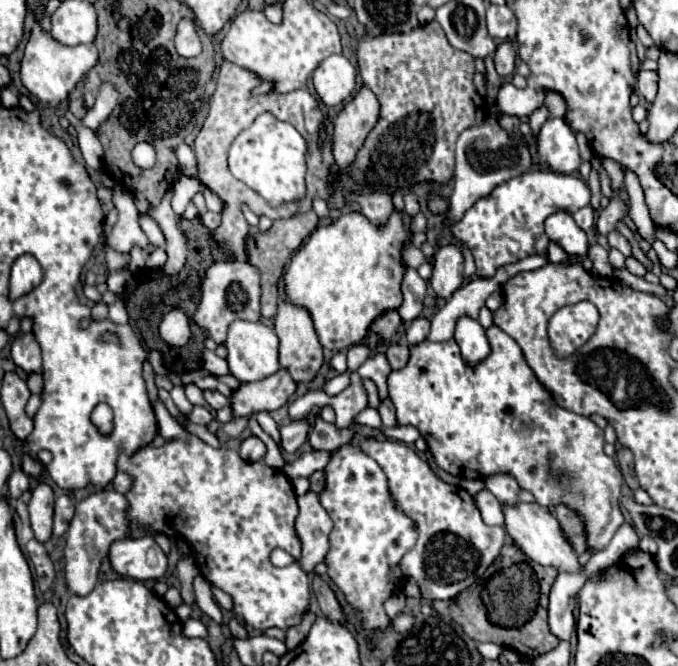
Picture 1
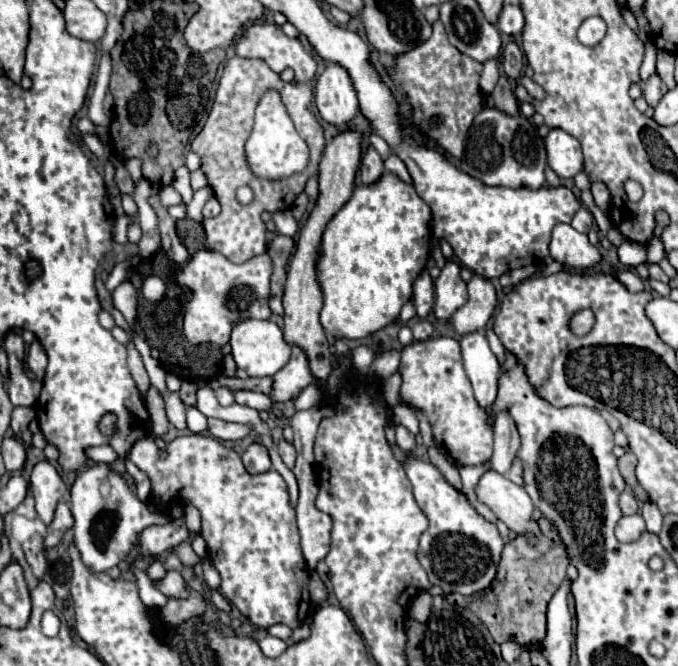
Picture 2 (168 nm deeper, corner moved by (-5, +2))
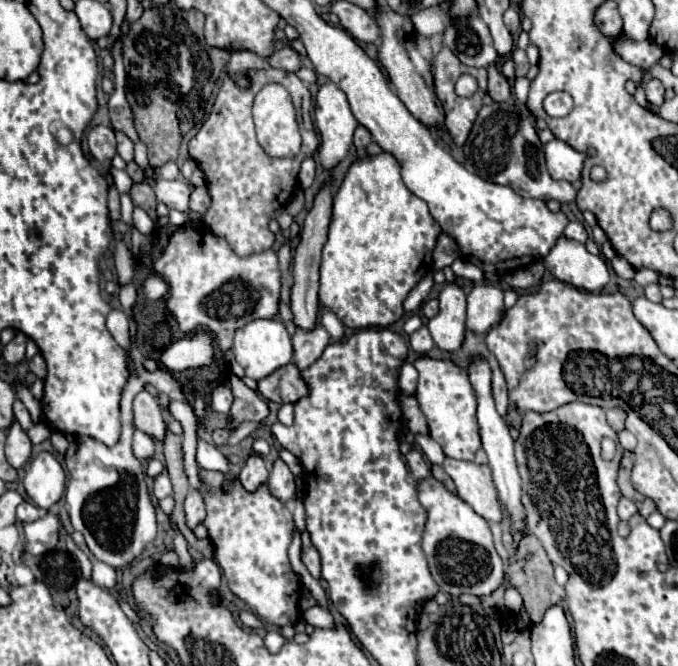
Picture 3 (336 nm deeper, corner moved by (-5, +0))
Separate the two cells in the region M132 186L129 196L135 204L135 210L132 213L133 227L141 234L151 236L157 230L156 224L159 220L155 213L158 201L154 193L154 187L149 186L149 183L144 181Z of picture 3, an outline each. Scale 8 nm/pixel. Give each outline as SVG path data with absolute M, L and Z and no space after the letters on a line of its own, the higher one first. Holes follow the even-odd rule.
M144 181L133 184L132 186L129 196L131 196L131 200L135 204L134 206L145 210L156 225L159 218L155 213L158 201L154 193L154 187L149 186L149 183L145 183Z
M135 207L132 213L133 227L141 232L141 234L152 235L157 230L153 219L142 208Z

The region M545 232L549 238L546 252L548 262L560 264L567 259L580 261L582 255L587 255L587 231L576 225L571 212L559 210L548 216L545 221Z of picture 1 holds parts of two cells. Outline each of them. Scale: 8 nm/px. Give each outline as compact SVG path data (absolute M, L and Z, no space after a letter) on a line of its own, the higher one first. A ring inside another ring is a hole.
M559 210L548 216L545 221L545 232L549 240L558 243L567 254L587 255L587 231L576 225L571 212Z
M549 240L549 245L547 246L547 252L546 256L548 256L548 262L552 262L553 264L560 264L566 261L567 259L573 259L575 261L581 260L581 255L571 255L567 254L567 252L564 251L563 248L558 243L553 242L552 240Z

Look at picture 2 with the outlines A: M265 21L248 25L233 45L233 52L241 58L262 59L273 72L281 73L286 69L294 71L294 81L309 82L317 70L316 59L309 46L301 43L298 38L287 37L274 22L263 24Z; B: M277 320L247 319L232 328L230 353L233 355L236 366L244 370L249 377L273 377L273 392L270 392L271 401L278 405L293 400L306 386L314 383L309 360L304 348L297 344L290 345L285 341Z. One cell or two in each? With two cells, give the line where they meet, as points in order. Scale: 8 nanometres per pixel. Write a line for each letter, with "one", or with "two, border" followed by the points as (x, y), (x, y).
A: one
B: two, border (292, 345), (288, 360), (271, 376)

